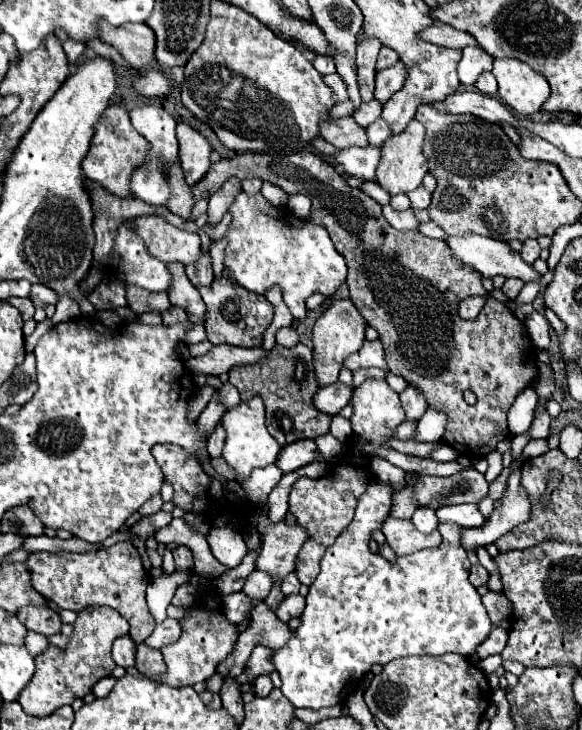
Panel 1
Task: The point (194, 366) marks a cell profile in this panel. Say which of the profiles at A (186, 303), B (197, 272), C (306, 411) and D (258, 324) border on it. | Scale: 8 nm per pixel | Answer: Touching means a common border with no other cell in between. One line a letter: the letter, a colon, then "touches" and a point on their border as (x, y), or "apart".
A: apart
B: apart
C: touches (249, 363)
D: touches (236, 345)

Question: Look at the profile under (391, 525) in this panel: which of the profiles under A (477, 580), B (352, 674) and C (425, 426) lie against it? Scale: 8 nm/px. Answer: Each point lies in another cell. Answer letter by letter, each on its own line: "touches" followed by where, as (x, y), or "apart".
A: apart
B: touches (425, 548)
C: apart

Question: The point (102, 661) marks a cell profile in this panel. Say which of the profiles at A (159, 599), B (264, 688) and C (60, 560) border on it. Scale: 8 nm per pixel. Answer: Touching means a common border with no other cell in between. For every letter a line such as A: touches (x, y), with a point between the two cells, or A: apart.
A: apart
B: apart
C: touches (113, 609)

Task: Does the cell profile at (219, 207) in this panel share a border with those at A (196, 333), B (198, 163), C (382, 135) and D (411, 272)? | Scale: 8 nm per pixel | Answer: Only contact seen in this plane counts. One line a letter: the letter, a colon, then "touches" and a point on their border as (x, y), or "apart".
A: apart
B: apart
C: apart
D: touches (225, 181)

